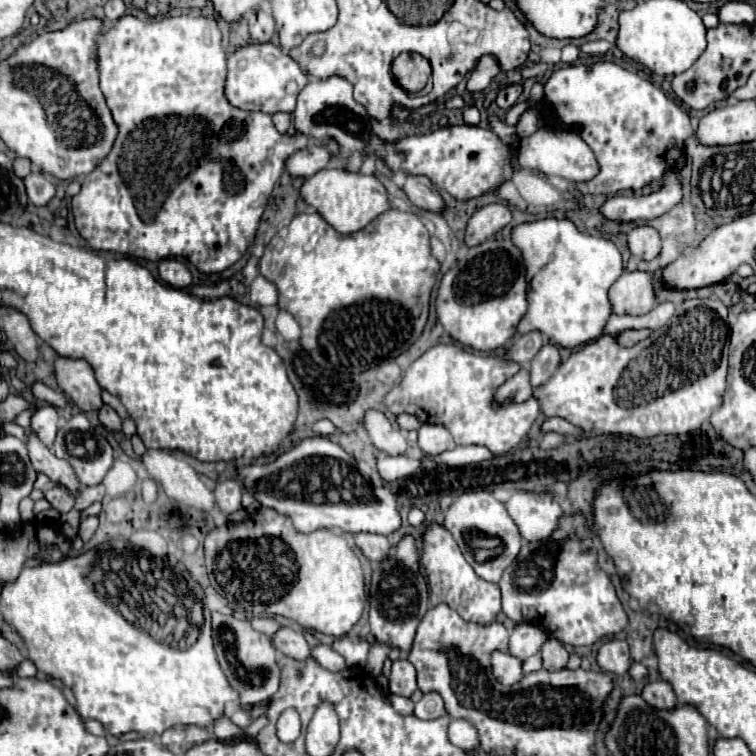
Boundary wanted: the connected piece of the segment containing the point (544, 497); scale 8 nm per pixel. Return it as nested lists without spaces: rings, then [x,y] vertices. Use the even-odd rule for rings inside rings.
[[[518,490],[506,500],[506,508],[522,538],[530,542],[546,540],[552,534],[552,528],[556,528],[556,520],[562,516],[562,508],[552,494]]]

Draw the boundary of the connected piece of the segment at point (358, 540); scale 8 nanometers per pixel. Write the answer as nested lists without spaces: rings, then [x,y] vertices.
[[[360,532],[360,534],[352,534],[352,540],[368,560],[382,560],[384,556],[388,556],[388,548],[392,546],[382,534]]]

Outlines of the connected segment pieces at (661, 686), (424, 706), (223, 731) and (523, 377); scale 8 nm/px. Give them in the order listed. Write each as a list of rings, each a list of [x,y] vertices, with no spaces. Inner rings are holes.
[[[656,680],[656,682],[648,682],[644,692],[642,692],[642,698],[652,704],[654,708],[660,708],[660,710],[672,710],[676,706],[676,696],[674,696],[674,690],[668,682],[664,680]]]
[[[436,692],[423,694],[422,698],[415,703],[414,715],[422,718],[422,720],[432,720],[432,718],[440,716],[440,712],[446,712],[446,710],[444,710],[442,696],[436,694]]]
[[[226,716],[214,720],[214,734],[216,734],[218,738],[232,738],[232,736],[238,734],[238,732],[240,732],[240,728],[238,728],[236,724],[232,724]]]
[[[520,368],[520,372],[506,380],[496,392],[496,400],[500,402],[526,402],[530,396],[532,396],[530,372],[526,368]]]

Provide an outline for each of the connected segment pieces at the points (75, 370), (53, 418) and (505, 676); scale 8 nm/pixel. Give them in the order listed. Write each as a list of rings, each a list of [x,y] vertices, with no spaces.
[[[58,356],[54,362],[58,388],[74,402],[80,410],[98,410],[100,400],[100,384],[94,378],[94,372],[86,360],[72,360]]]
[[[44,404],[38,408],[38,412],[32,418],[32,430],[40,436],[40,440],[52,448],[56,432],[58,432],[58,412],[54,406]]]
[[[494,650],[490,656],[490,666],[492,666],[492,674],[496,676],[496,680],[500,680],[500,684],[504,686],[512,686],[516,684],[516,680],[520,680],[520,676],[524,676],[522,660],[514,658],[508,652]]]

